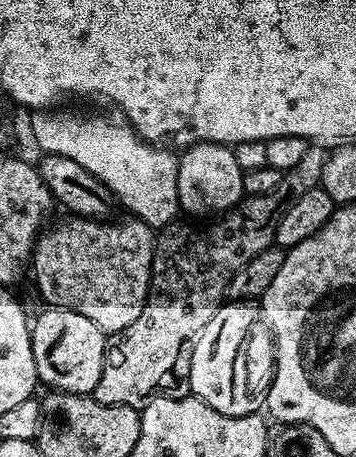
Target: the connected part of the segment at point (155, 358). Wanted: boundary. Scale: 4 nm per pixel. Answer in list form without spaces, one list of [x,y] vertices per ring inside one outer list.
[[[308,147],[301,162],[292,169],[284,171],[281,182],[277,182],[273,190],[260,196],[244,195],[237,205],[237,210],[228,211],[212,219],[215,220],[212,224],[207,224],[204,228],[194,228],[191,224],[172,222],[158,233],[155,241],[155,257],[151,263],[150,295],[143,304],[141,314],[137,314],[134,322],[129,322],[125,330],[112,332],[107,336],[105,366],[101,370],[101,382],[97,382],[93,393],[94,400],[105,406],[129,406],[142,409],[144,404],[162,396],[181,398],[192,395],[189,370],[195,339],[199,337],[201,330],[205,330],[209,318],[213,318],[219,305],[224,303],[231,277],[254,256],[275,244],[277,222],[281,214],[285,214],[285,210],[291,205],[293,197],[305,190],[313,190],[319,184],[325,159],[324,149],[319,148],[322,147]]]

